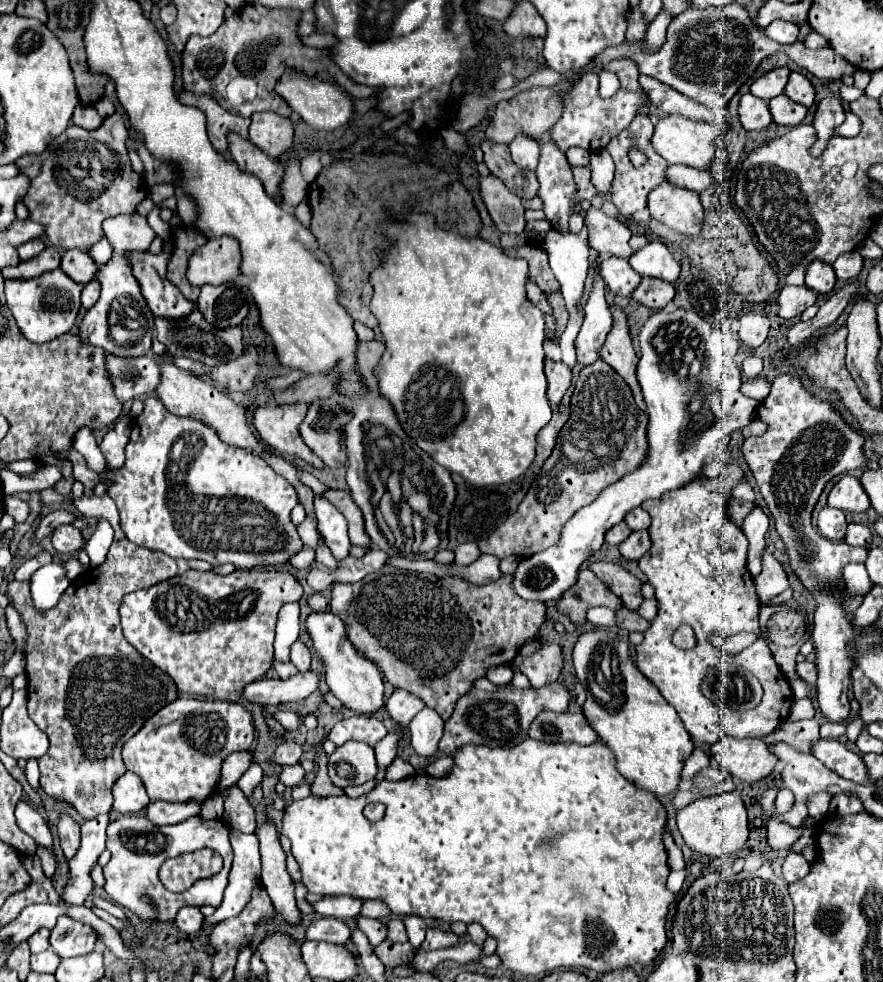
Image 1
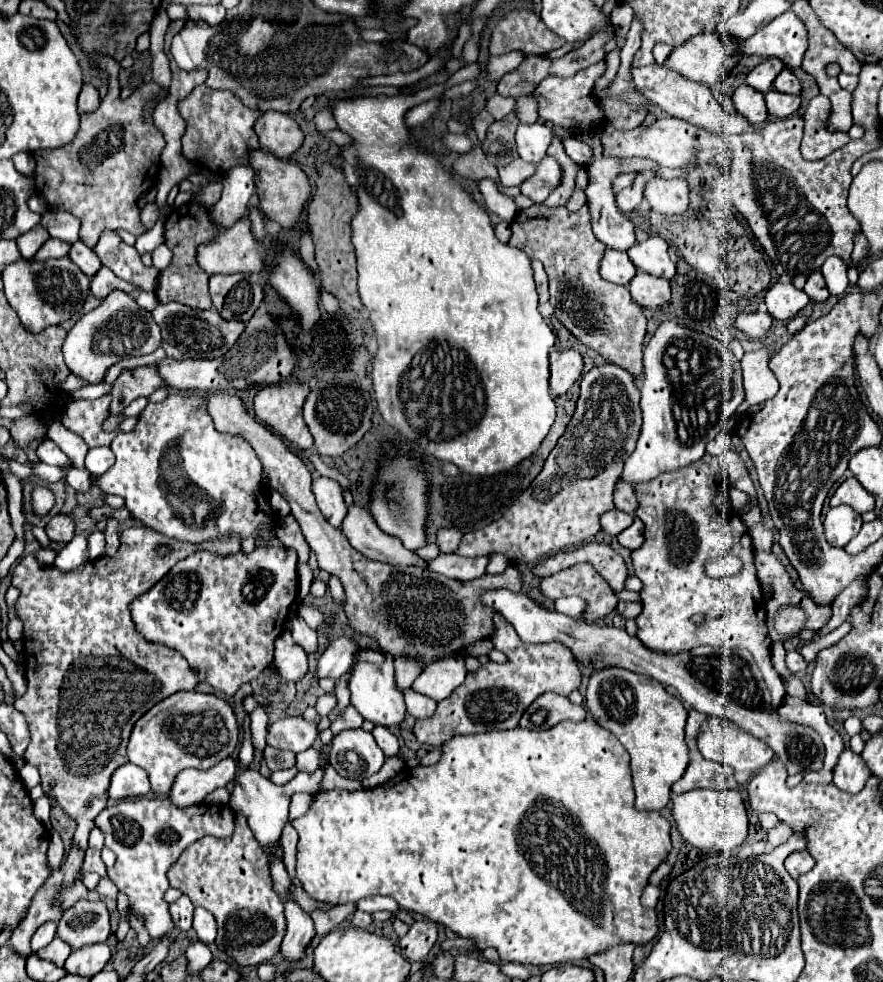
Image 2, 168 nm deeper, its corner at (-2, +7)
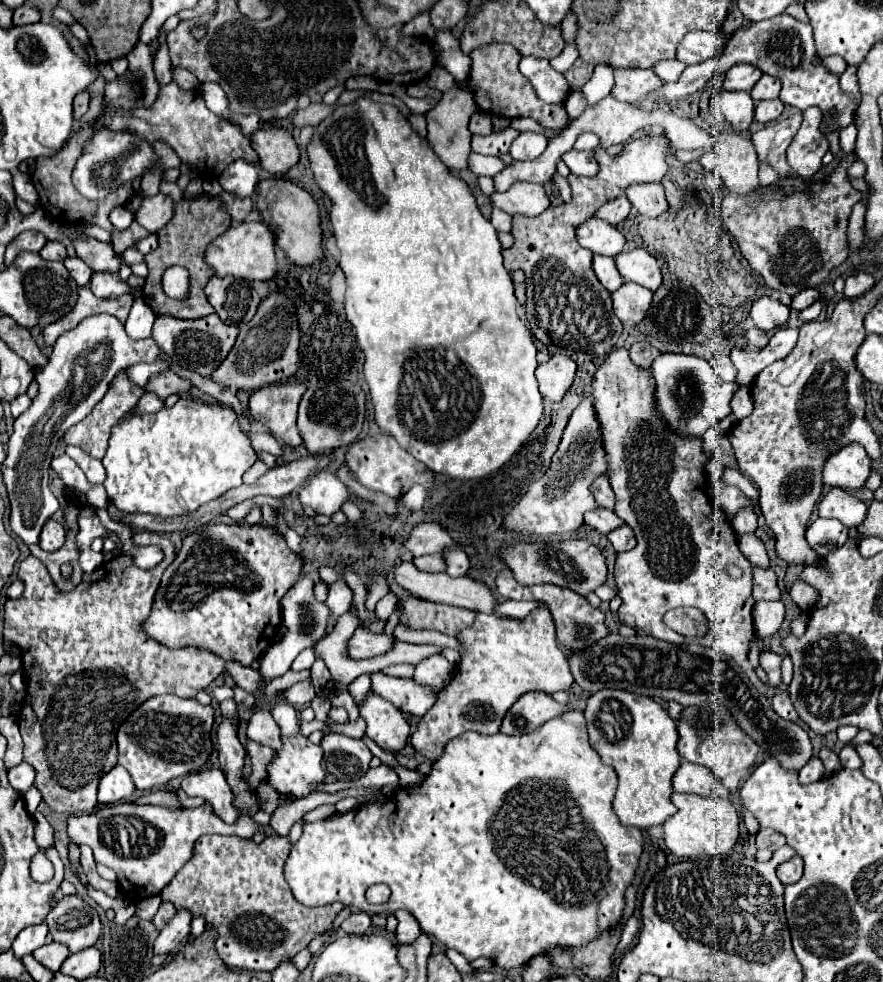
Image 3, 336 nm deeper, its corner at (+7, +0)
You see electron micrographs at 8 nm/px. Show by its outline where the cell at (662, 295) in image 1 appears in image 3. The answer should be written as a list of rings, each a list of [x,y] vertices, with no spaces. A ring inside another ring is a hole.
[[[623,282],[617,292],[613,292],[613,310],[621,322],[641,322],[653,302],[653,292],[635,282]]]

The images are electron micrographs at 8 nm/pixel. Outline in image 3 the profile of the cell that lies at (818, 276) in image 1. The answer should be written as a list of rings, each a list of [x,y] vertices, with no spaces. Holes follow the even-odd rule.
[[[805,288],[805,290],[801,290],[797,296],[793,296],[791,308],[797,310],[797,312],[801,312],[801,310],[805,310],[807,306],[811,306],[817,298],[819,298],[819,290],[815,290],[815,288]]]

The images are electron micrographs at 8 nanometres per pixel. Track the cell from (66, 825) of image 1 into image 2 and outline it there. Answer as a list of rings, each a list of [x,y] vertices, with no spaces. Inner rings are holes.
[[[74,845],[74,847],[70,849],[70,853],[68,853],[66,861],[62,863],[62,867],[60,867],[58,871],[54,871],[54,873],[46,879],[46,883],[38,889],[38,893],[34,895],[32,905],[30,905],[30,909],[28,909],[24,921],[22,921],[22,923],[18,925],[18,929],[12,933],[12,937],[10,937],[10,945],[14,947],[16,953],[22,953],[24,957],[32,955],[32,951],[30,951],[30,939],[32,939],[34,931],[36,931],[42,923],[46,923],[46,921],[60,919],[62,913],[64,913],[68,907],[72,907],[78,899],[88,897],[88,889],[82,885],[80,867],[82,867],[82,853],[80,853],[78,847]]]

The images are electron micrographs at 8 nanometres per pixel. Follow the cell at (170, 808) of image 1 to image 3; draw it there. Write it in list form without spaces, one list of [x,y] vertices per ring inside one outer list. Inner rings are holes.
[[[209,768],[189,774],[181,780],[181,790],[187,796],[199,796],[211,802],[221,820],[231,824],[237,820],[237,810],[233,808],[233,792],[221,770]]]

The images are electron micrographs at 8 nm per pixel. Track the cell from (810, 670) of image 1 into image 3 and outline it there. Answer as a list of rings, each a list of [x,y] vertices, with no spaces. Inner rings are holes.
[[[767,650],[767,652],[763,652],[763,656],[761,656],[761,668],[767,672],[767,676],[769,676],[769,682],[771,682],[771,686],[781,686],[781,656],[779,654],[775,654],[775,652],[771,652],[771,650]]]

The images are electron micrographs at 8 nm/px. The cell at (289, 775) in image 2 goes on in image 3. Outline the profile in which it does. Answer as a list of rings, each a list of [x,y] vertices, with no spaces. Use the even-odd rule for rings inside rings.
[[[263,783],[256,788],[256,792],[259,794],[261,800],[263,800],[261,810],[270,814],[273,813],[278,807],[278,794],[274,788],[269,783]]]

